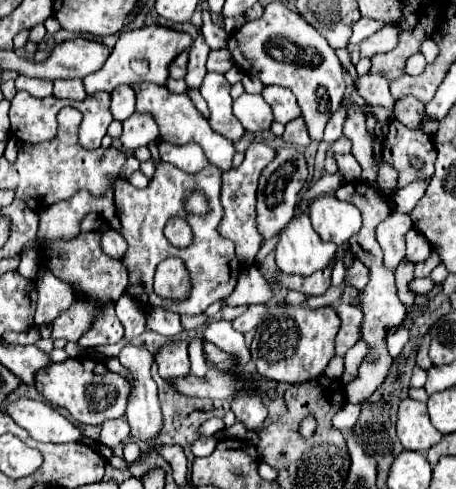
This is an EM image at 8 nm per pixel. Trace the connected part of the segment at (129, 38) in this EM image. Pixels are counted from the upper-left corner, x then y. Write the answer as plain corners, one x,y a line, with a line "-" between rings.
145,25
141,29
131,29
121,33
117,45
113,47
109,59
105,65
95,71
93,75
87,75
83,79
87,93
97,91
111,91
111,87
123,85
123,83
135,83
135,81
151,81
157,85
165,85
169,79
169,65
181,51
189,49
193,39
187,33
179,33
161,25

